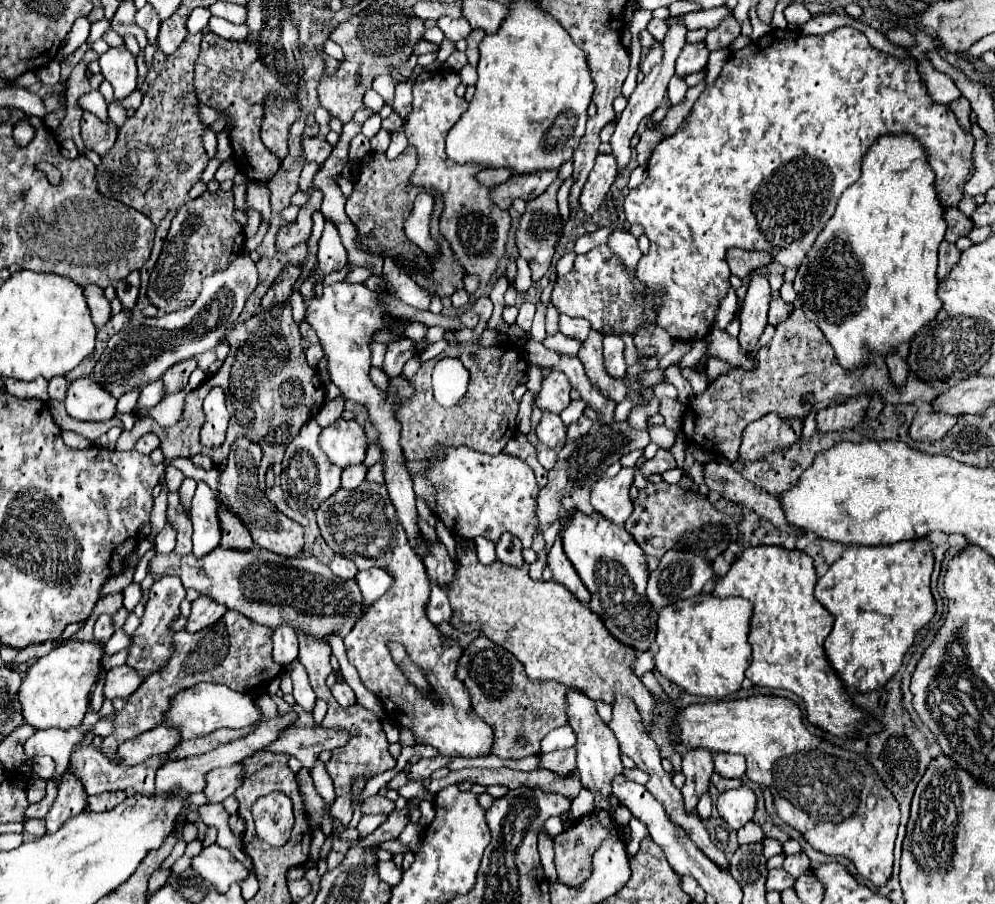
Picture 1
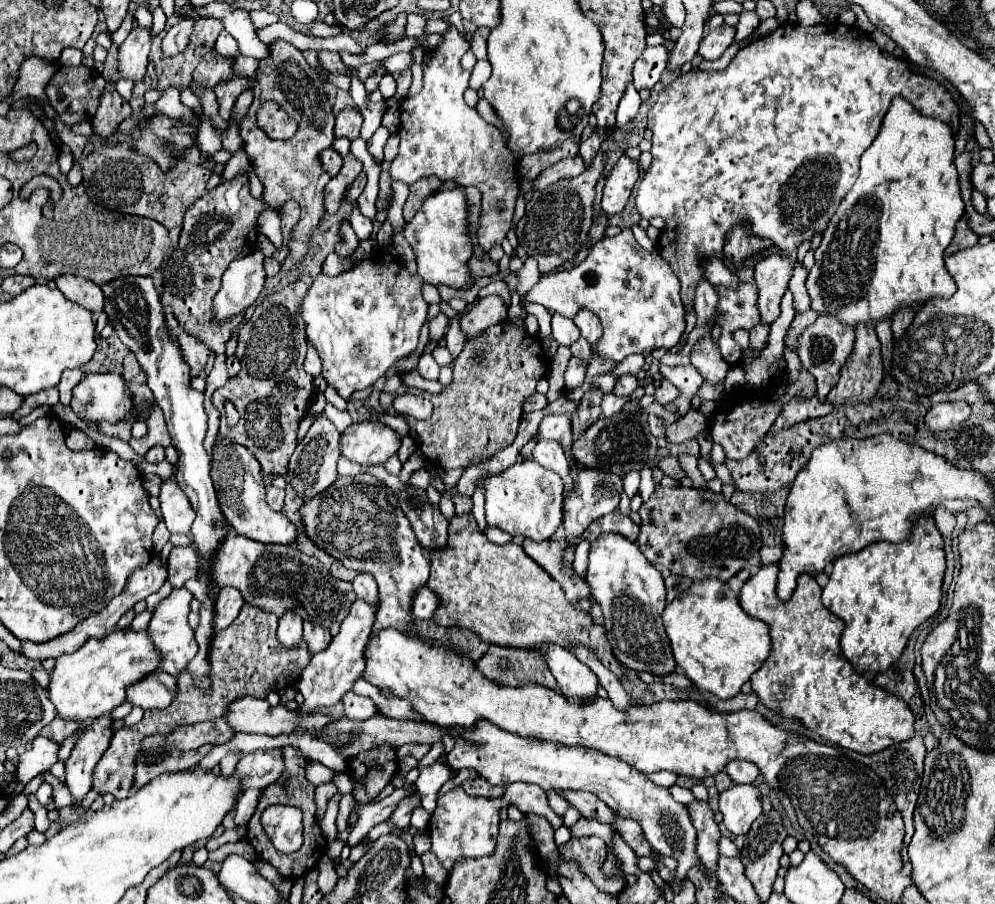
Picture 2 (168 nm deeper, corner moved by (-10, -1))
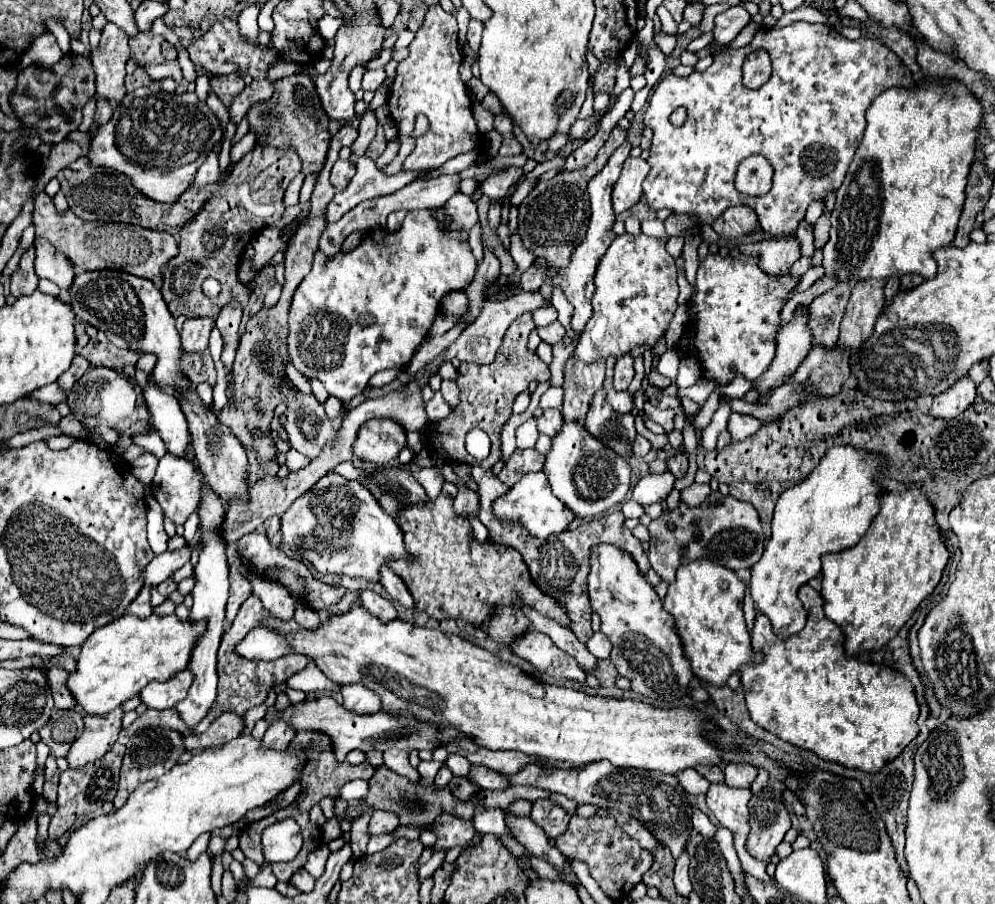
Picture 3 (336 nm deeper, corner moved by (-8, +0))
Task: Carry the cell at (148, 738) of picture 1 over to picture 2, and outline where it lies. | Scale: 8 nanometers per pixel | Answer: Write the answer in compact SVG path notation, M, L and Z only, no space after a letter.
M216 719L208 723L196 723L190 727L174 729L174 733L166 737L166 741L176 749L184 751L184 749L198 749L206 743L222 745L228 743L232 737L234 737L234 729L224 719Z

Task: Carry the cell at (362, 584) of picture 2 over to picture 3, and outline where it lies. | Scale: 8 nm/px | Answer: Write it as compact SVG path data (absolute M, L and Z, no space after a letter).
M364 588L358 594L358 600L362 604L362 608L366 608L370 614L378 616L380 620L394 620L396 618L396 610L392 606L392 602L388 602L386 598L382 598L380 594L376 594L374 590Z

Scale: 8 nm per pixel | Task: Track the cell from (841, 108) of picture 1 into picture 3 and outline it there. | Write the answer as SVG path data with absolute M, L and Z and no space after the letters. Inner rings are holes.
M794 22L780 30L760 28L748 46L736 50L728 48L724 54L714 56L714 64L708 70L692 72L686 78L668 74L654 88L644 112L644 124L654 132L648 156L650 172L642 184L646 202L652 210L668 208L674 214L686 212L696 218L698 224L712 224L730 206L744 204L754 208L764 232L774 238L792 236L804 220L808 206L816 200L824 200L842 186L858 142L866 130L866 112L874 98L888 88L912 90L914 80L906 64L888 46L876 40L848 40L828 24L810 22ZM756 48L768 50L772 76L762 88L750 90L742 82L742 60ZM678 106L688 110L688 118L680 128L670 122L670 110ZM754 154L764 156L774 168L774 186L762 196L746 196L734 188L734 176L740 162Z

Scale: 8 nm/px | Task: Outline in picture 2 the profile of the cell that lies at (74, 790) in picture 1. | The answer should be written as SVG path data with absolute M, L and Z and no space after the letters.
M100 717L92 721L78 737L70 759L66 761L66 785L76 803L92 789L92 771L112 739L112 717Z

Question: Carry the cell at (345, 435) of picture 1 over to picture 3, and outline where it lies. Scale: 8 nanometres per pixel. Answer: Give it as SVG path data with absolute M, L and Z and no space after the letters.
M388 418L368 420L354 440L354 456L376 466L388 466L406 446L406 430Z

